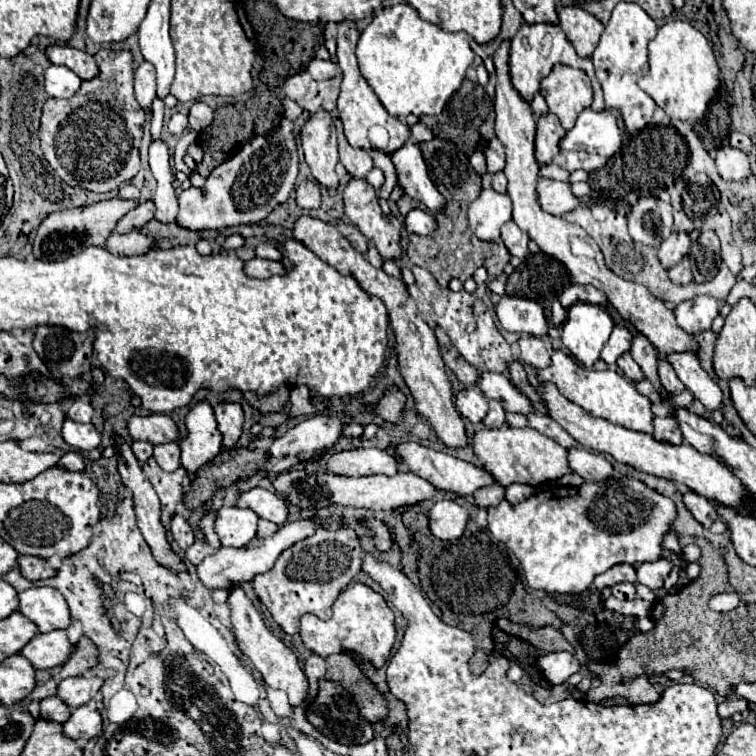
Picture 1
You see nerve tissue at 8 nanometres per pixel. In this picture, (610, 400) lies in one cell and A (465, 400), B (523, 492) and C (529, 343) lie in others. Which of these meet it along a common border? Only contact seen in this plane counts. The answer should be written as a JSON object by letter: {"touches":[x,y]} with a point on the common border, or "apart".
{"A":"apart","B":"apart","C":{"touches":[549,362]}}

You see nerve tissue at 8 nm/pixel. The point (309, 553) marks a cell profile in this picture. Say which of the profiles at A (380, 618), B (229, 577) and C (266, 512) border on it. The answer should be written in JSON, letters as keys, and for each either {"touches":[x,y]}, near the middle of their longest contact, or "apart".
{"A":{"touches":[318,616]},"B":{"touches":[284,550]},"C":"apart"}

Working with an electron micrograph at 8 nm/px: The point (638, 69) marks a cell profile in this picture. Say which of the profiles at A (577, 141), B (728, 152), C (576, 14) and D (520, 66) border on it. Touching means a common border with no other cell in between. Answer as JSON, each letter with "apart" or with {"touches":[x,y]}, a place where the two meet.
{"A":{"touches":[621,117]},"B":"apart","C":{"touches":[598,41]},"D":{"touches":[598,80]}}

